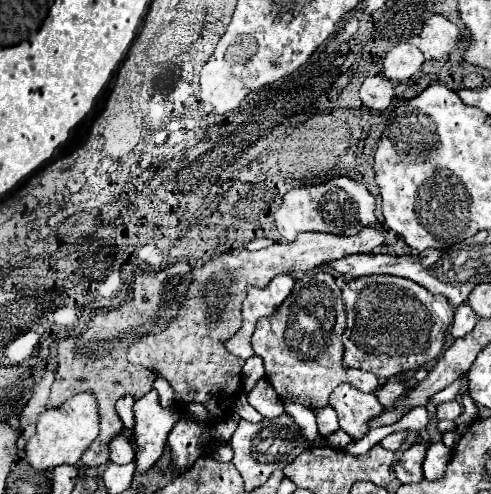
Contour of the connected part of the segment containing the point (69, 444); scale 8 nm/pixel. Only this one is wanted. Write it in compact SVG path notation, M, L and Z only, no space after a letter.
M90 392L76 394L70 400L66 400L60 408L44 410L36 424L36 434L26 442L26 462L38 470L52 470L60 464L76 464L84 450L94 442L94 438L100 432L100 418L96 410L96 398Z

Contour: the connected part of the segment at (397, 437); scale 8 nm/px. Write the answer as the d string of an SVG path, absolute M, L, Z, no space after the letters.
M396 432L396 434L388 434L384 440L382 440L382 446L386 448L386 450L398 450L404 442L406 442L406 436L408 436L408 432Z

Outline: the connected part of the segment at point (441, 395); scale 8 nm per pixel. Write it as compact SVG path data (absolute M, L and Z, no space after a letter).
M461 376L460 378L456 379L450 386L436 393L430 399L430 402L428 402L428 410L430 410L430 420L432 420L432 418L436 418L436 406L438 404L451 401L456 397L463 380L464 376Z

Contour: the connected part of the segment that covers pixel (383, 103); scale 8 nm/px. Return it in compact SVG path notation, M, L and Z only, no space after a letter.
M368 76L360 88L360 98L366 108L386 110L394 98L394 84L384 76Z

